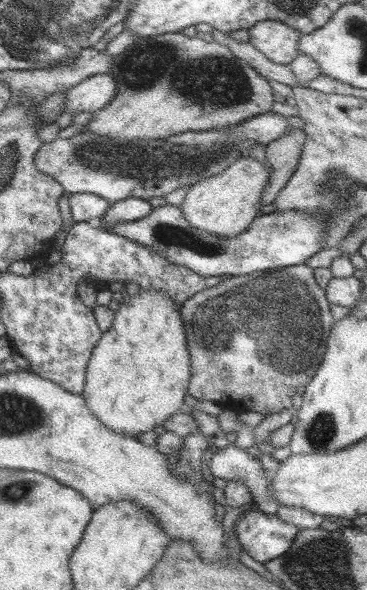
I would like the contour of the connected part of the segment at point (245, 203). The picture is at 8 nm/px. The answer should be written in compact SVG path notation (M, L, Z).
M245 155L237 158L221 172L189 186L183 201L177 206L189 225L195 229L221 238L239 236L258 215L260 195L267 183L268 173L265 160L261 162Z

